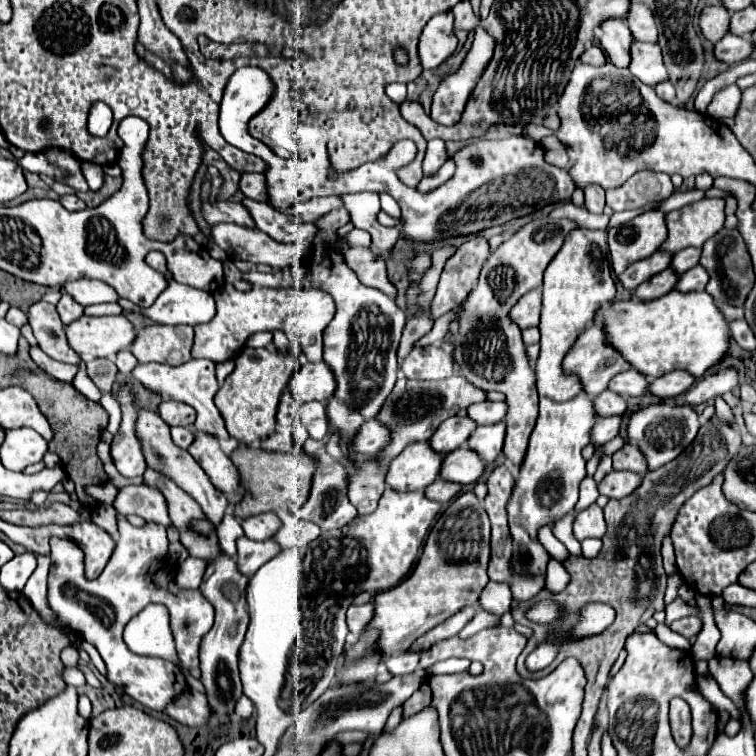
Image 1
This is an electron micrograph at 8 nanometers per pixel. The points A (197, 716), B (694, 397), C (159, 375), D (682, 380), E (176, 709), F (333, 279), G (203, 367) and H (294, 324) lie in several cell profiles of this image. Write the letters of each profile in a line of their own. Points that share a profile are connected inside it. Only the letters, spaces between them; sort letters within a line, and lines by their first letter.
A E
B
C G
D
F
H

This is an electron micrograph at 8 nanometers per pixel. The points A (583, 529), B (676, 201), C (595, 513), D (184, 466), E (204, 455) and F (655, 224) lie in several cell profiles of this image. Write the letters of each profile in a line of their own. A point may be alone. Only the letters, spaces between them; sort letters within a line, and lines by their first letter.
A C
B
D
E
F

